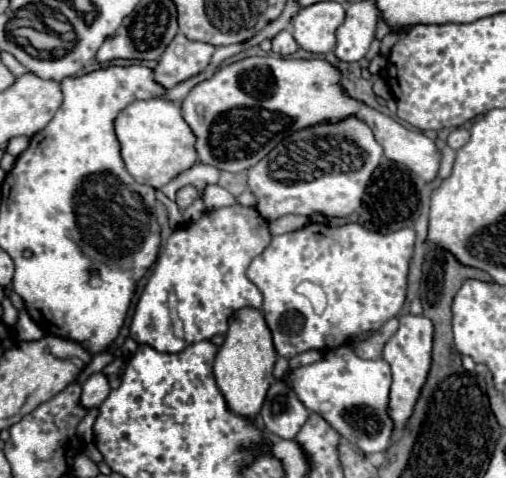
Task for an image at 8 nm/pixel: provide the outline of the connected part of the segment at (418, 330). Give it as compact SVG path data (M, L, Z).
M400 315L398 331L386 341L382 359L392 367L392 387L390 387L390 401L388 401L388 415L394 423L394 431L402 429L406 421L412 417L412 409L418 401L418 393L426 383L426 373L432 365L432 337L434 327L430 319L424 315Z

